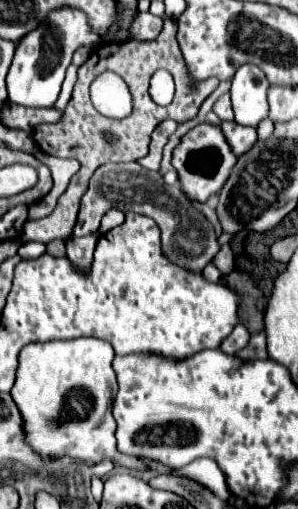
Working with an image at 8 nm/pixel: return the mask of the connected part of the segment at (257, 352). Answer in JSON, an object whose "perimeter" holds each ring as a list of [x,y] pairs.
{"perimeter":[[[256,333],[250,337],[248,345],[244,349],[240,349],[236,353],[238,359],[242,361],[250,361],[250,359],[266,359],[268,353],[266,353],[266,343],[264,343],[264,333]]]}

